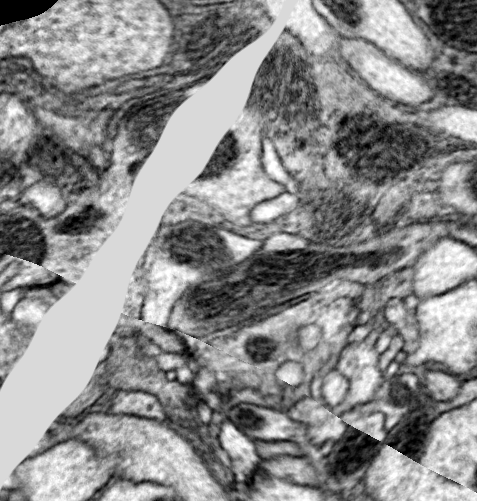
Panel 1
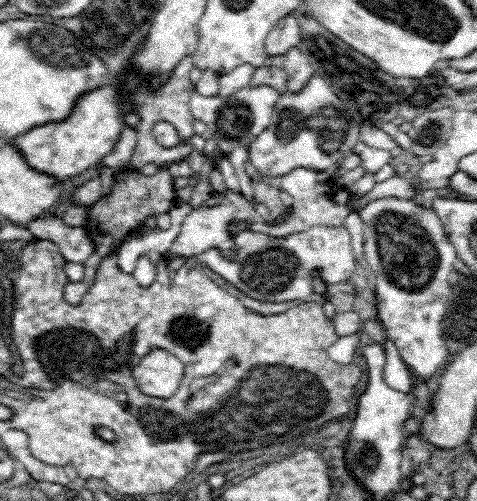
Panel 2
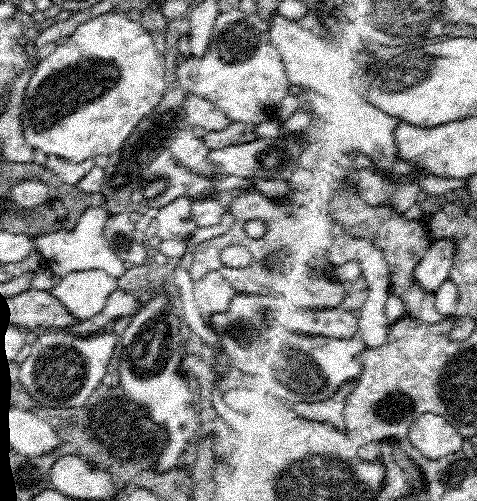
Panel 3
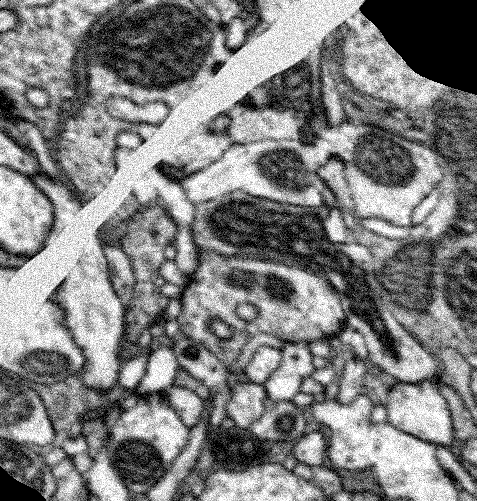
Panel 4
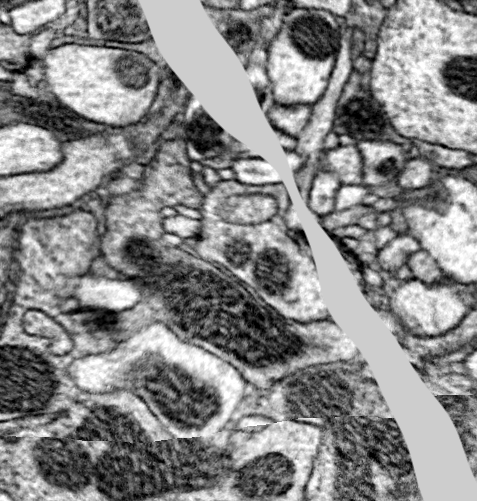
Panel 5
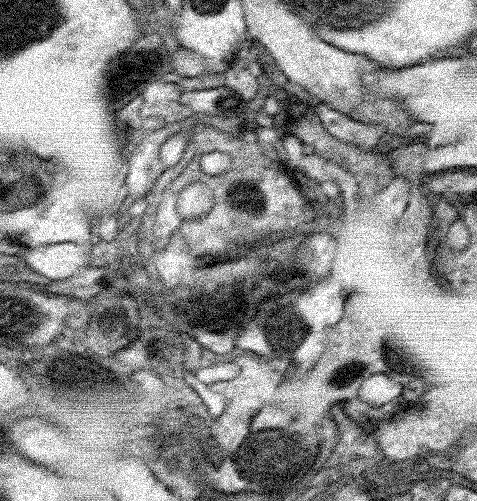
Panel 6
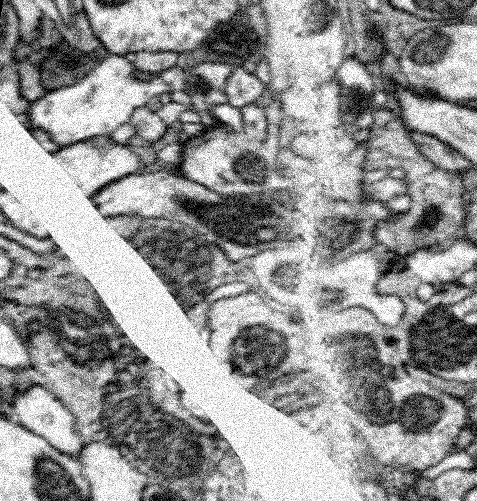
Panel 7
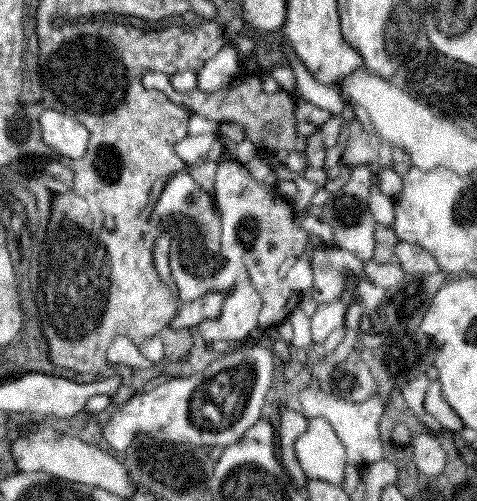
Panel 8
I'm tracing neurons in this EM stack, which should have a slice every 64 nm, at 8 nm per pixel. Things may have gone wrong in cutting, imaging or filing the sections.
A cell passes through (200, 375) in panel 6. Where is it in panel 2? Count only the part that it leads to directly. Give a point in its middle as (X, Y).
(346, 324)

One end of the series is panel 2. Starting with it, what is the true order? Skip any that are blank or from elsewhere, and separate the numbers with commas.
2, 8, 3, 6, 1, 4, 7, 5

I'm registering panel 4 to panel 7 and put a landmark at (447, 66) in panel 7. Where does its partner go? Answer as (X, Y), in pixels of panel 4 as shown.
(47, 345)

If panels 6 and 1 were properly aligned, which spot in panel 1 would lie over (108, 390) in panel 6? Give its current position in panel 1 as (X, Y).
(371, 146)

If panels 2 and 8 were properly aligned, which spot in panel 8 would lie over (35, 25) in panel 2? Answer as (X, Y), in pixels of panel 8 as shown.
(415, 0)

